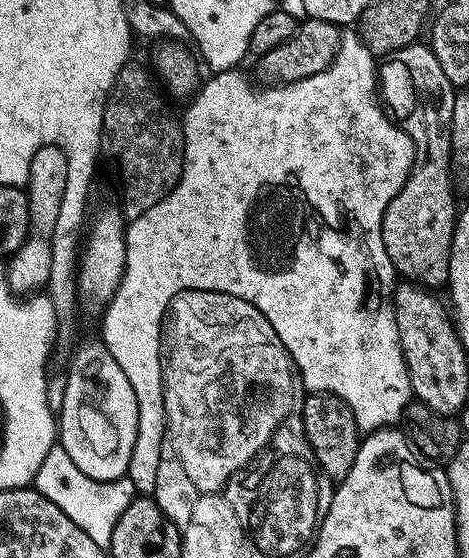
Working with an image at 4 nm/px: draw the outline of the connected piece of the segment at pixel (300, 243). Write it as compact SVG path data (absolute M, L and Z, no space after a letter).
M343 38L332 63L320 74L312 78L284 84L278 87L263 87L254 92L255 85L241 76L241 71L214 72L211 80L199 87L196 95L189 101L186 117L181 117L183 130L183 170L181 182L175 185L169 194L151 208L139 211L126 226L126 269L120 286L112 302L104 309L102 333L100 339L106 349L116 358L120 370L128 377L132 385L132 394L136 394L138 411L138 429L136 446L132 446L132 462L128 462L126 476L135 484L138 494L153 493L156 486L156 473L159 470L161 444L168 440L166 422L166 394L164 391L164 317L167 315L171 300L186 289L208 290L232 294L244 298L256 310L268 318L272 330L284 342L290 359L293 360L297 379L307 393L327 392L340 398L352 410L356 418L359 433L369 434L380 428L397 425L403 419L407 404L411 403L410 375L404 362L400 346L400 334L396 330L394 317L394 290L396 273L384 250L382 237L382 215L388 210L388 202L396 198L400 186L408 178L414 165L414 139L384 111L379 97L370 93L370 76L376 72L376 57L366 49L360 38Z

